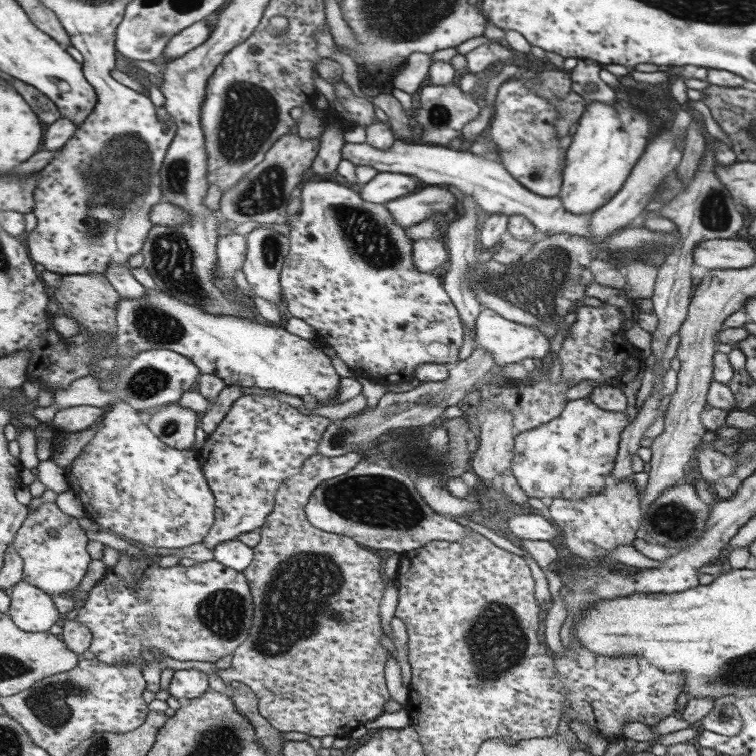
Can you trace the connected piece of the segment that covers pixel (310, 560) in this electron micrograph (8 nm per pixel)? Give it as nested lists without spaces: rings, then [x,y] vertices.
[[[315,452],[302,464],[301,471],[277,485],[273,509],[258,528],[260,539],[252,548],[253,559],[242,570],[250,586],[253,615],[247,638],[231,654],[231,665],[227,669],[218,669],[214,663],[177,661],[160,654],[160,661],[153,659],[143,669],[148,691],[155,694],[159,691],[159,674],[165,668],[215,673],[224,684],[233,680],[246,685],[255,696],[258,713],[278,732],[299,732],[315,738],[348,736],[355,727],[368,724],[383,712],[389,694],[383,680],[387,652],[379,644],[381,624],[377,606],[383,600],[379,558],[357,546],[357,541],[351,537],[315,528],[306,520],[305,512],[307,499],[319,483],[351,471],[360,460],[359,452],[332,457]]]

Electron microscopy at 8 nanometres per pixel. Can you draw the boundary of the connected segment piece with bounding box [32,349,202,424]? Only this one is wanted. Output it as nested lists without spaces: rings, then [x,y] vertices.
[[[151,349],[137,354],[131,358],[128,365],[122,368],[118,373],[118,381],[115,388],[111,390],[101,390],[96,385],[96,379],[92,376],[85,376],[75,380],[65,390],[57,390],[57,388],[49,388],[54,392],[53,403],[46,407],[36,407],[32,414],[42,423],[50,424],[53,416],[63,410],[63,408],[71,408],[71,406],[81,406],[81,404],[94,405],[104,411],[113,408],[119,402],[127,402],[133,408],[137,408],[143,413],[146,410],[153,410],[159,406],[177,403],[183,398],[183,393],[193,390],[202,372],[193,360],[175,352],[171,349]]]

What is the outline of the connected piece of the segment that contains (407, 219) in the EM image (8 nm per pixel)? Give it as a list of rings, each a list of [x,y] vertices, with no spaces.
[[[421,185],[418,192],[404,195],[386,203],[392,218],[404,228],[425,221],[433,213],[451,217],[458,198],[455,193],[439,185]]]

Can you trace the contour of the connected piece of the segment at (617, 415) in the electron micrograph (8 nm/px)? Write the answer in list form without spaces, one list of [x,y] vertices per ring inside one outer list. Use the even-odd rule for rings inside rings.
[[[589,397],[567,400],[562,414],[549,423],[517,433],[514,436],[513,457],[510,469],[517,484],[527,497],[539,498],[545,502],[552,498],[581,499],[601,491],[612,478],[614,460],[618,454],[619,433],[628,423],[624,412],[609,412],[599,408]]]

